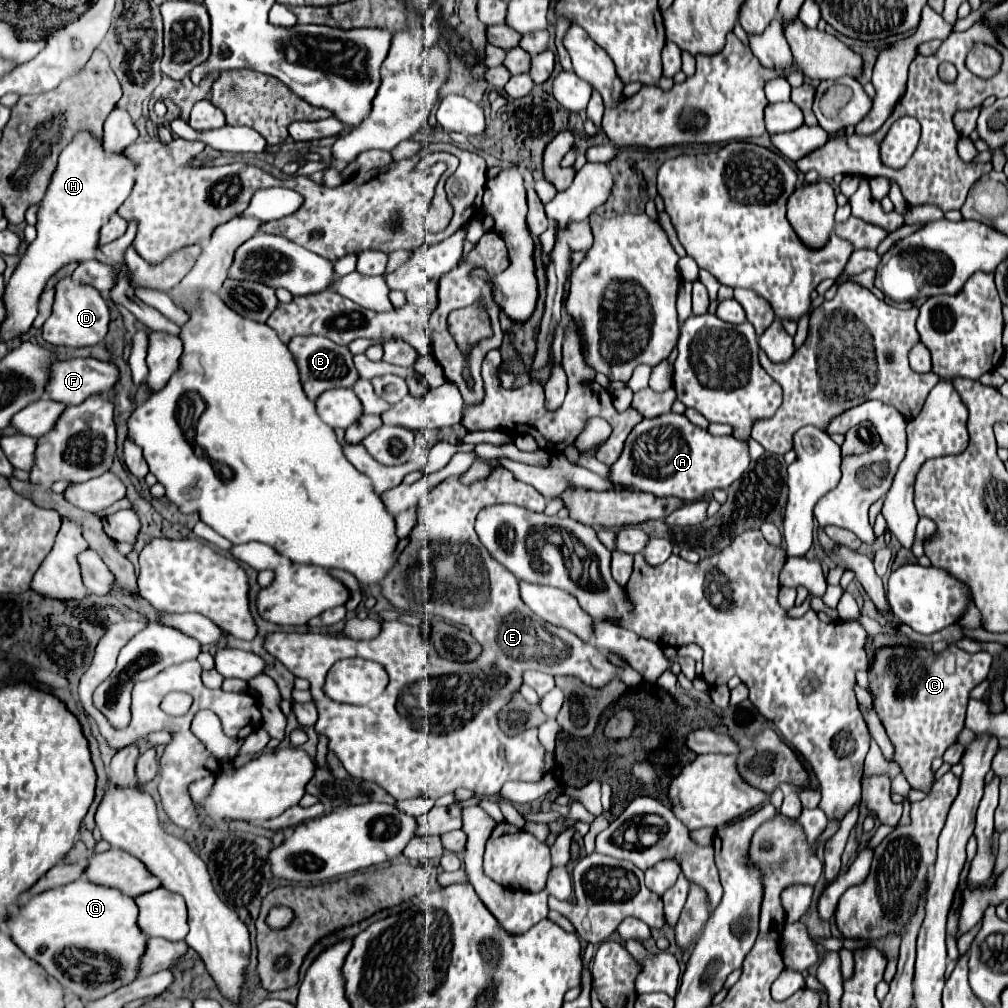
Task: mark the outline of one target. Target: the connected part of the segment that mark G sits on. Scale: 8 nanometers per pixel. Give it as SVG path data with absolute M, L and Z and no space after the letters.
M80 877L78 881L66 883L62 887L32 897L10 917L10 921L6 921L6 925L10 927L12 941L30 959L42 965L44 971L52 975L68 993L84 1001L94 1001L138 979L138 967L142 963L148 937L144 931L140 931L136 919L138 919L138 905L134 897L116 891L114 887L102 887L90 883L86 877Z

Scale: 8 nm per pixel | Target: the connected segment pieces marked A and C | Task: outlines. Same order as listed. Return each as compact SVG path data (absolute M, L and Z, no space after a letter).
M666 413L654 419L642 419L626 439L620 459L610 467L608 481L614 487L632 487L658 497L680 497L682 501L698 501L714 489L728 489L742 477L750 463L748 445L730 437L714 437L706 429L696 427L684 415Z
M954 645L938 655L924 647L894 647L874 653L874 663L868 669L874 709L896 747L894 761L902 767L912 789L930 791L932 761L958 741L970 693L986 679L988 669L984 653L970 655Z

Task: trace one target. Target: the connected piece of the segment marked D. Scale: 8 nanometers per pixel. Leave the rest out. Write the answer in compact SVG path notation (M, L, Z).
M64 277L56 283L54 307L52 307L52 315L48 317L48 321L42 327L42 339L54 347L96 345L106 337L108 323L110 323L110 309L102 293L98 293L96 287L82 285L74 281L72 277Z

